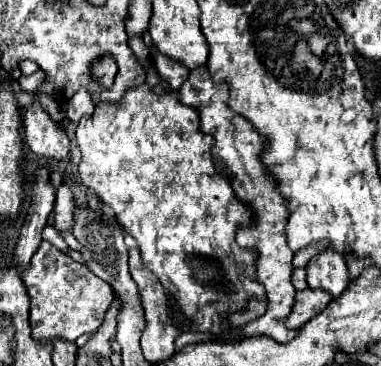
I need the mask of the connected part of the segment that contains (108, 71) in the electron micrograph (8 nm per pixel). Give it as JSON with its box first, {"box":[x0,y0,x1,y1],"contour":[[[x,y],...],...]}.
{"box":[92,57,118,87],"contour":[[[102,57],[100,61],[96,61],[96,63],[92,65],[92,75],[94,75],[98,81],[102,81],[106,87],[112,85],[112,79],[114,79],[116,71],[118,71],[118,67],[116,67],[116,63],[114,63],[112,57]]]}

